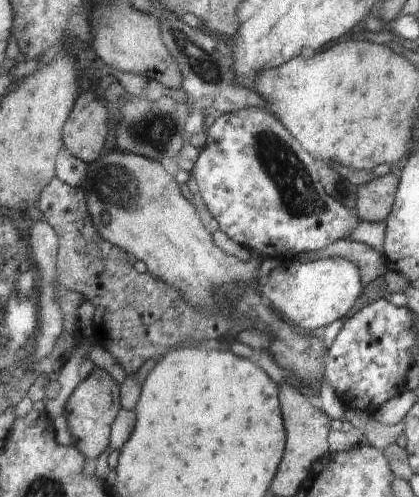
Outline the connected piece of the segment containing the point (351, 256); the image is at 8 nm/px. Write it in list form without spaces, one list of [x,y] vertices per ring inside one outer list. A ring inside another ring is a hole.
[[[348,238],[336,240],[322,251],[308,251],[298,255],[296,261],[307,262],[328,257],[345,257],[348,261],[354,262],[360,270],[362,285],[368,285],[373,279],[384,276],[391,268],[382,251],[375,250],[362,242],[353,242]]]

